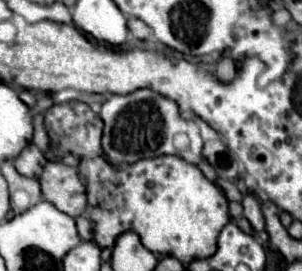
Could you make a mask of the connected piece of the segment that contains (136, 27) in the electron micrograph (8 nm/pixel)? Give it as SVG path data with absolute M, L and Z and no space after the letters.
M134 17L128 19L128 31L136 39L148 39L150 37L150 27L146 27L146 23L142 23L140 19L134 19Z

